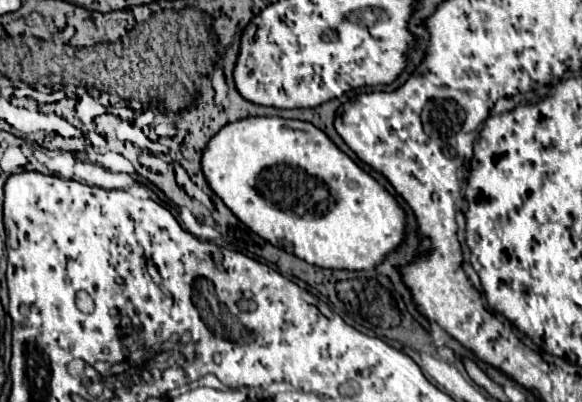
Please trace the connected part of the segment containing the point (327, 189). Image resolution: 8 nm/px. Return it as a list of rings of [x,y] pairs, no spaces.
[[[246,117],[242,121],[234,121],[230,125],[224,125],[204,147],[202,153],[202,161],[200,161],[202,173],[208,181],[208,185],[212,187],[212,191],[224,201],[224,205],[246,225],[250,227],[254,233],[258,233],[262,239],[270,241],[274,247],[282,247],[284,251],[298,255],[300,259],[304,259],[310,265],[316,267],[324,267],[324,269],[352,269],[352,271],[360,271],[360,269],[372,269],[376,267],[390,251],[394,251],[400,241],[402,241],[402,233],[404,233],[404,211],[400,209],[398,201],[374,179],[370,177],[366,171],[362,171],[348,155],[344,155],[328,137],[326,133],[322,133],[320,129],[316,129],[312,123],[306,121],[296,121],[296,119],[282,119],[282,117]]]

